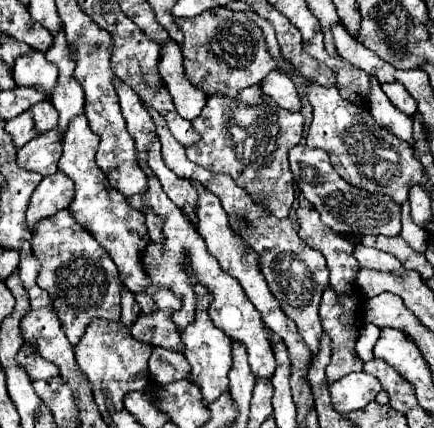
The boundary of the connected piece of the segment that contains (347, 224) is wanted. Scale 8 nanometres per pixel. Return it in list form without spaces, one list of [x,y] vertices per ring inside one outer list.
[[[297,144],[289,152],[289,164],[299,192],[305,200],[321,214],[321,220],[343,236],[363,236],[363,234],[383,234],[397,236],[401,232],[401,206],[391,202],[391,198],[381,194],[369,194],[345,182],[333,168],[329,154],[325,150],[307,150]]]

